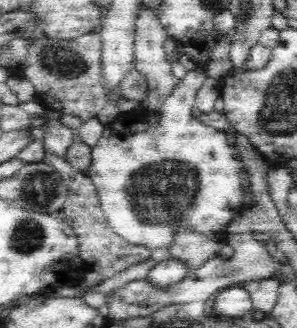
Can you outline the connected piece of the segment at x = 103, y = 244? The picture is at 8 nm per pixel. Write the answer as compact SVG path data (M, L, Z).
M46 152L44 162L50 164L62 176L62 180L64 180L64 184L68 188L68 200L66 200L68 204L66 204L66 210L62 210L62 214L64 214L62 220L78 236L78 254L84 260L84 268L90 268L92 272L98 272L104 280L110 280L116 274L128 270L130 266L140 264L140 262L146 262L146 260L152 258L152 250L134 246L134 244L122 240L116 232L112 232L110 224L106 222L106 216L104 216L104 210L102 210L102 204L100 204L96 186L92 184L92 178L90 176L86 176L84 172L74 170L66 158L54 156L50 152Z

